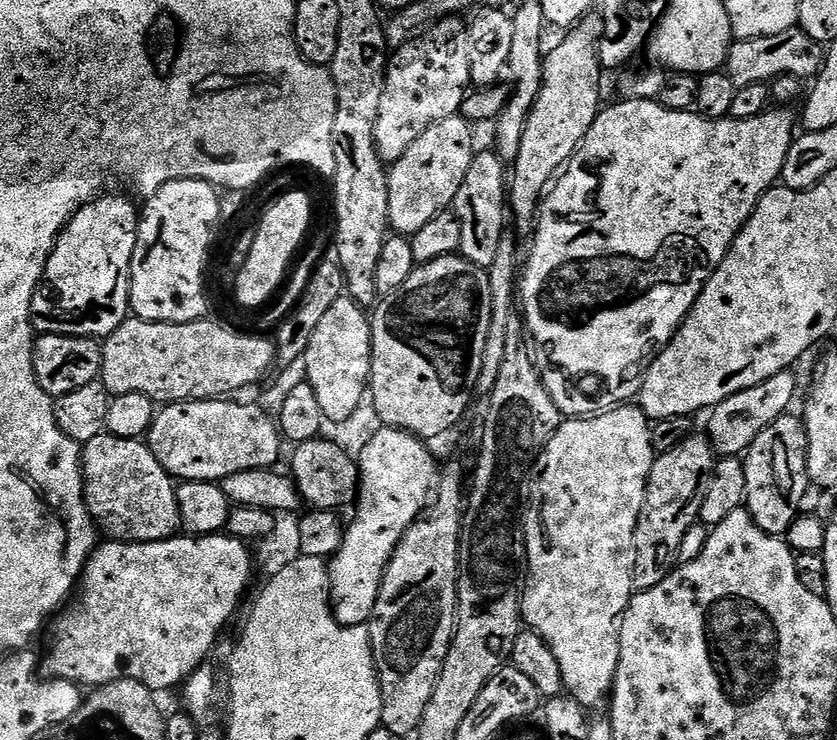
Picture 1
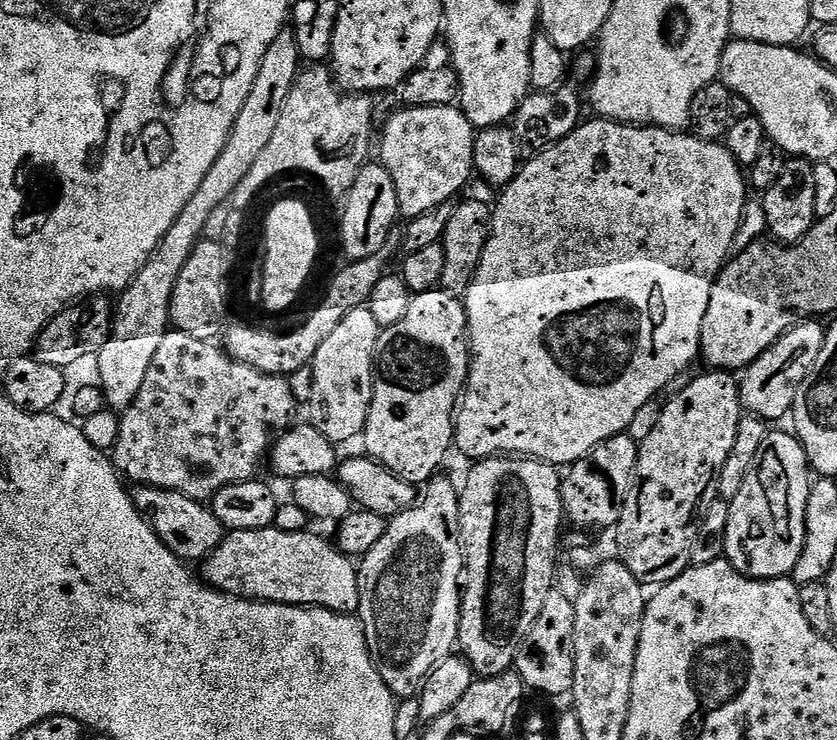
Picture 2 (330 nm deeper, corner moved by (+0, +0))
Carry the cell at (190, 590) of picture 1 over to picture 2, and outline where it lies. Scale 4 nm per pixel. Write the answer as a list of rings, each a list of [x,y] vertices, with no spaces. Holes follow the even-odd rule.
[[[271,526],[264,529],[229,531],[217,548],[203,561],[202,579],[205,584],[229,596],[270,604],[294,604],[313,608],[329,608],[335,612],[355,613],[360,607],[360,573],[357,565],[345,556],[335,543],[303,532],[283,532]]]

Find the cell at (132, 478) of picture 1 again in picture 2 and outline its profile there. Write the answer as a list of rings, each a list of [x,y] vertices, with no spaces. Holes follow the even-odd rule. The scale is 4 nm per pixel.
[[[140,486],[135,489],[136,508],[153,530],[160,536],[161,542],[180,560],[185,562],[203,562],[217,546],[224,541],[226,529],[220,524],[211,507],[201,501],[192,500],[177,492],[165,488]]]

